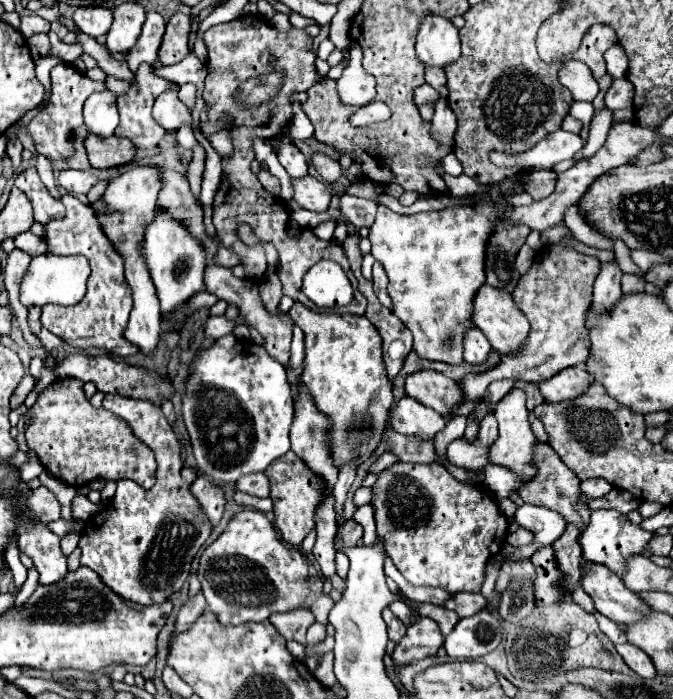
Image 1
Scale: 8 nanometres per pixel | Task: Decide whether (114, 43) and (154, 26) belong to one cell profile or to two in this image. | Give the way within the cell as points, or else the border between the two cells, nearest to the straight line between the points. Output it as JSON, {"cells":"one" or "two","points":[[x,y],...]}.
{"cells":"two","points":[[129,52],[138,41],[140,32],[142,32],[142,26],[145,22],[145,11]]}

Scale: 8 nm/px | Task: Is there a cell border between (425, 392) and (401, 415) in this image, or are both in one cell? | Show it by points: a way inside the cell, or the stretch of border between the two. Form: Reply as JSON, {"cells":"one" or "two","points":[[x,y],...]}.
{"cells":"two","points":[[407,395],[420,402],[420,404],[433,408],[447,420]]}

